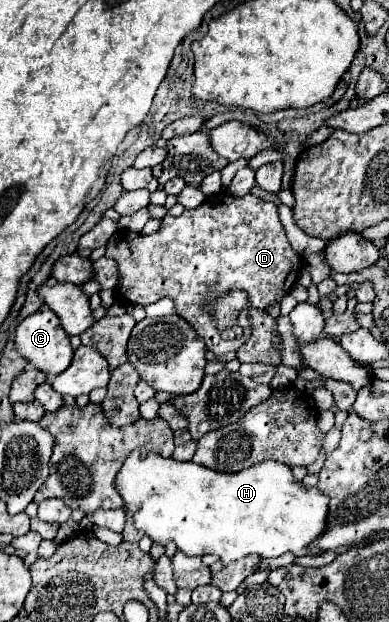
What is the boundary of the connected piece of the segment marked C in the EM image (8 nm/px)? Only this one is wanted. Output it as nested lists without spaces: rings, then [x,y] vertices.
[[[42,308],[30,316],[26,316],[18,328],[16,328],[16,350],[40,372],[44,374],[52,374],[58,376],[60,372],[64,372],[70,362],[72,362],[72,348],[70,348],[70,340],[68,334],[62,332],[62,326],[58,324],[58,318],[54,316],[54,312],[50,312],[50,308]]]

